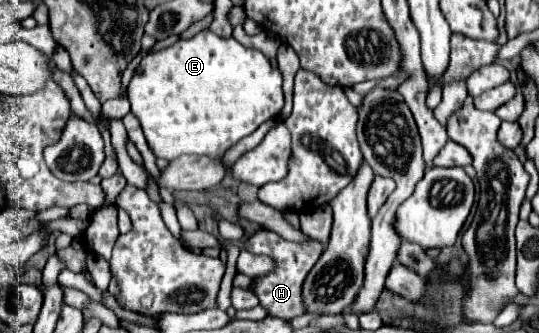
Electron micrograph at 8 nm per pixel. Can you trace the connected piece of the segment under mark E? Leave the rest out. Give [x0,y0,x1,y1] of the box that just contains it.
[128,30,284,160]

